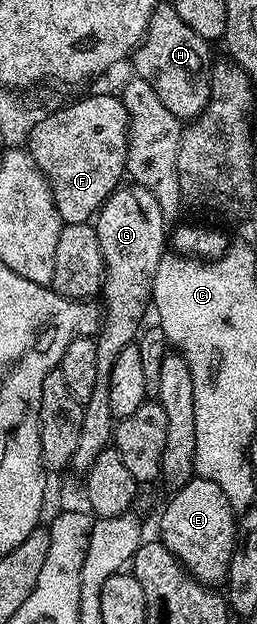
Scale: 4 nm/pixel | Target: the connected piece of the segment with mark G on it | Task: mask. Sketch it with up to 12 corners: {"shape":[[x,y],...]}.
{"shape":[[123,183],[93,221],[106,267],[96,390],[73,471],[111,443],[110,371],[135,343],[168,252],[168,221]]}

